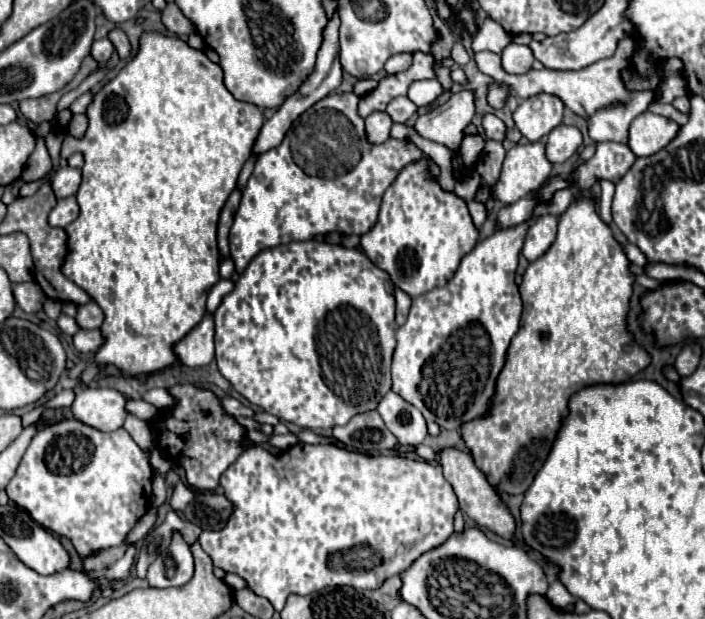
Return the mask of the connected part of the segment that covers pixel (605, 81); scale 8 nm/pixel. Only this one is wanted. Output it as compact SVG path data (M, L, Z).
M627 37L627 39L623 39L619 43L617 53L611 59L597 61L597 63L581 69L581 71L551 71L551 69L535 71L535 69L531 69L529 73L525 73L521 77L513 77L513 75L509 75L509 73L503 71L501 57L497 53L491 53L491 51L475 53L475 63L477 63L479 71L487 73L495 81L507 83L515 91L515 95L519 95L523 99L533 97L537 93L551 93L551 95L557 95L565 103L565 107L569 107L575 115L579 115L579 117L591 117L599 109L605 109L605 107L611 107L611 105L619 105L619 103L627 105L631 101L631 91L625 87L621 71L630 65L635 47L635 39Z

